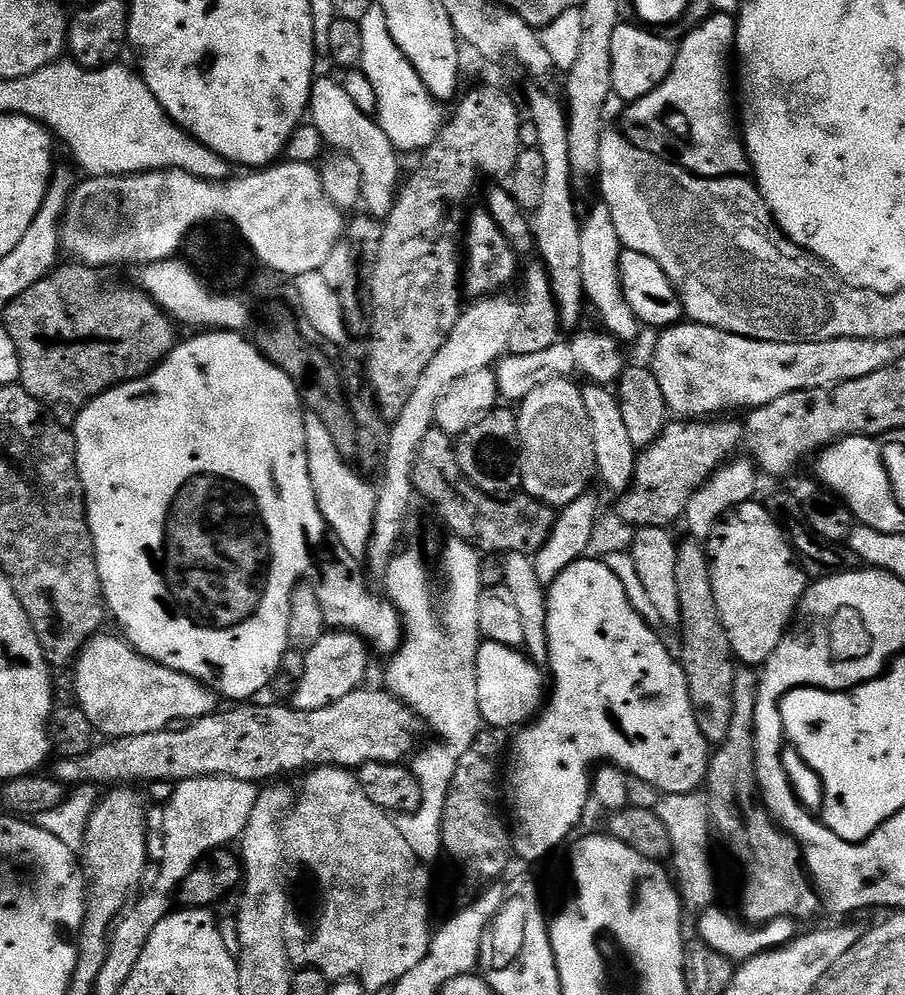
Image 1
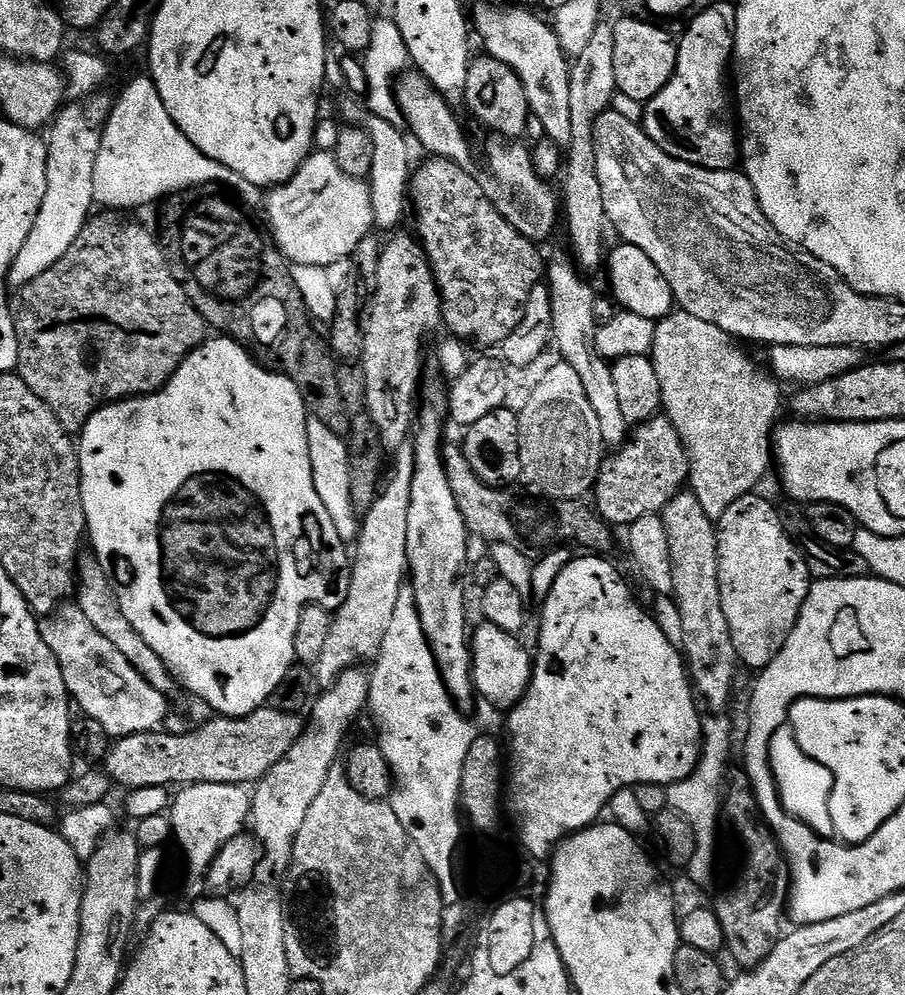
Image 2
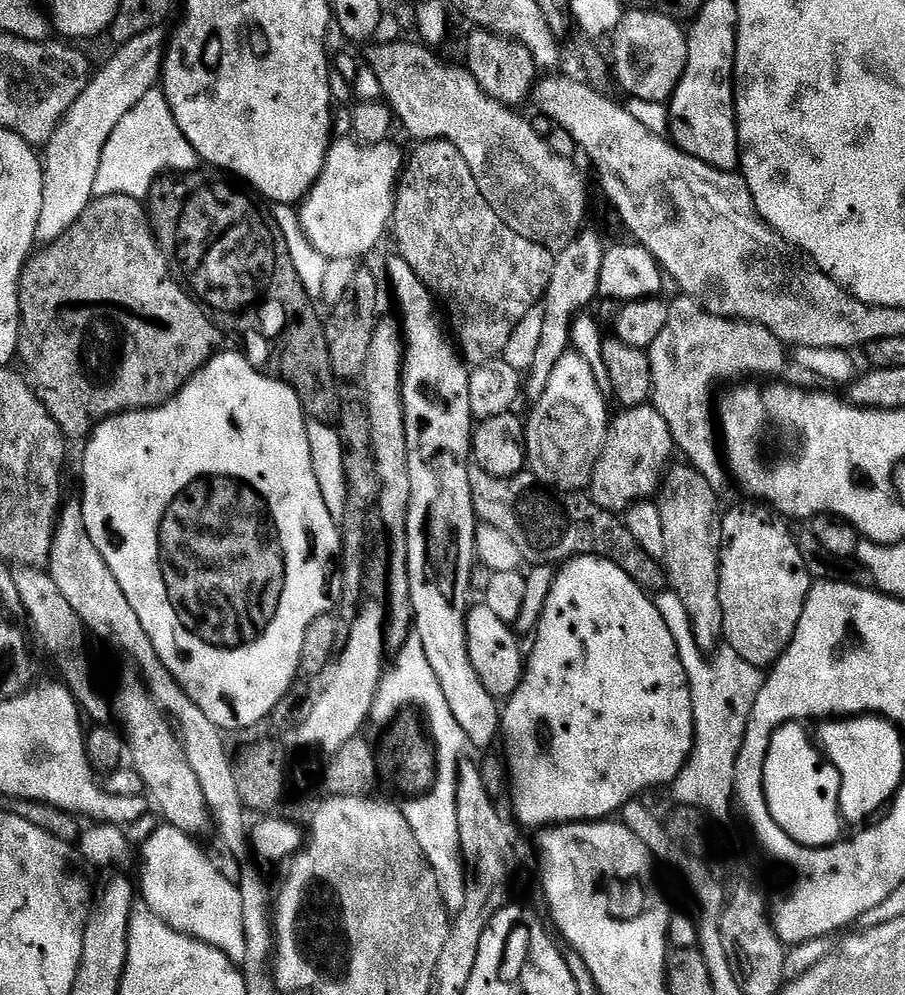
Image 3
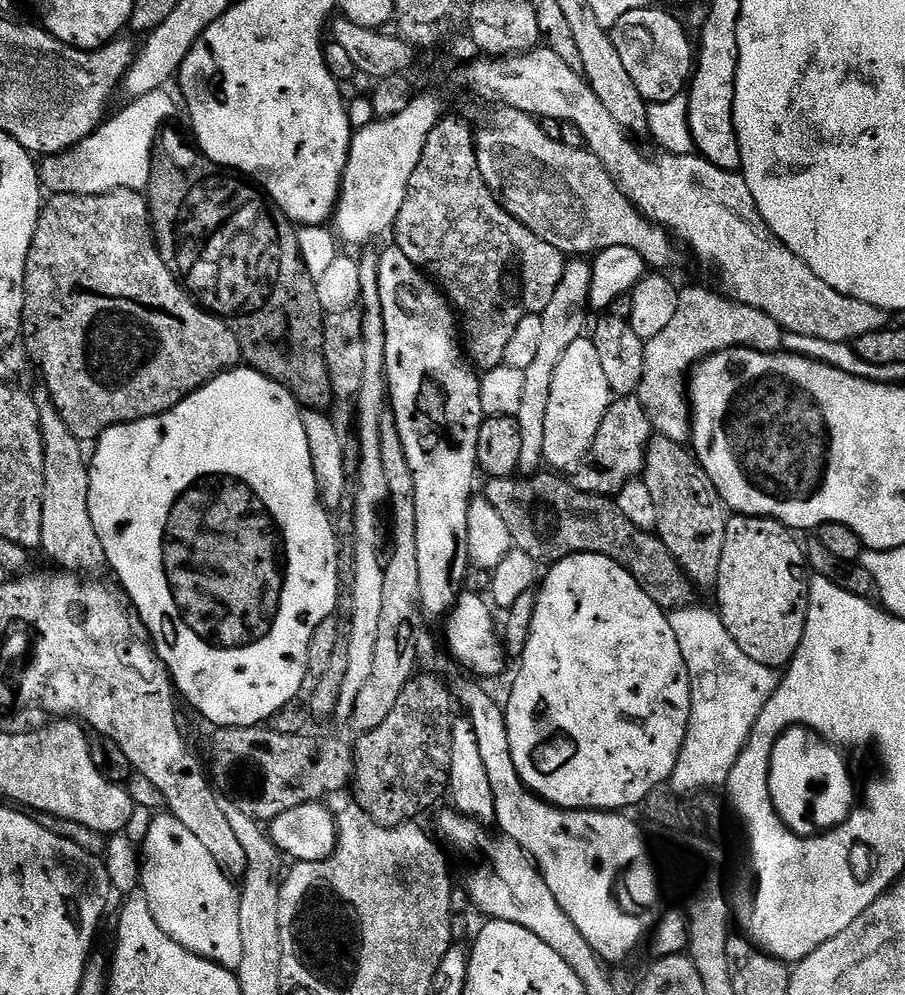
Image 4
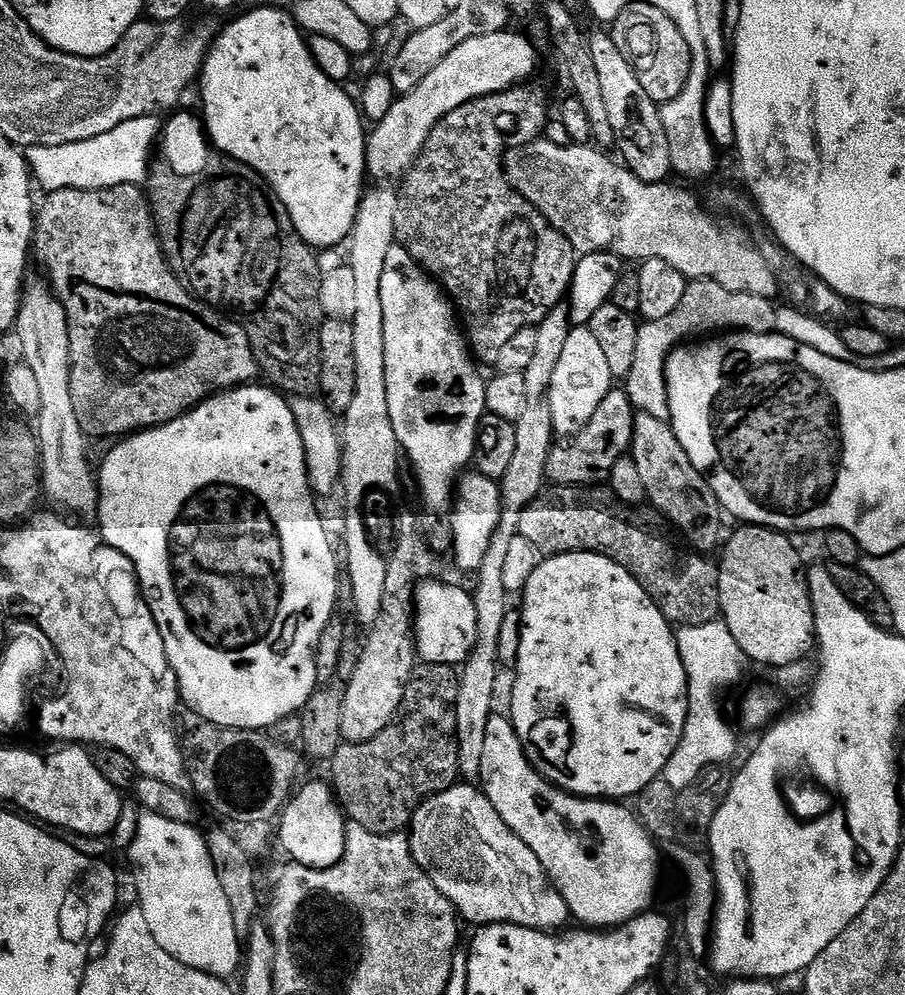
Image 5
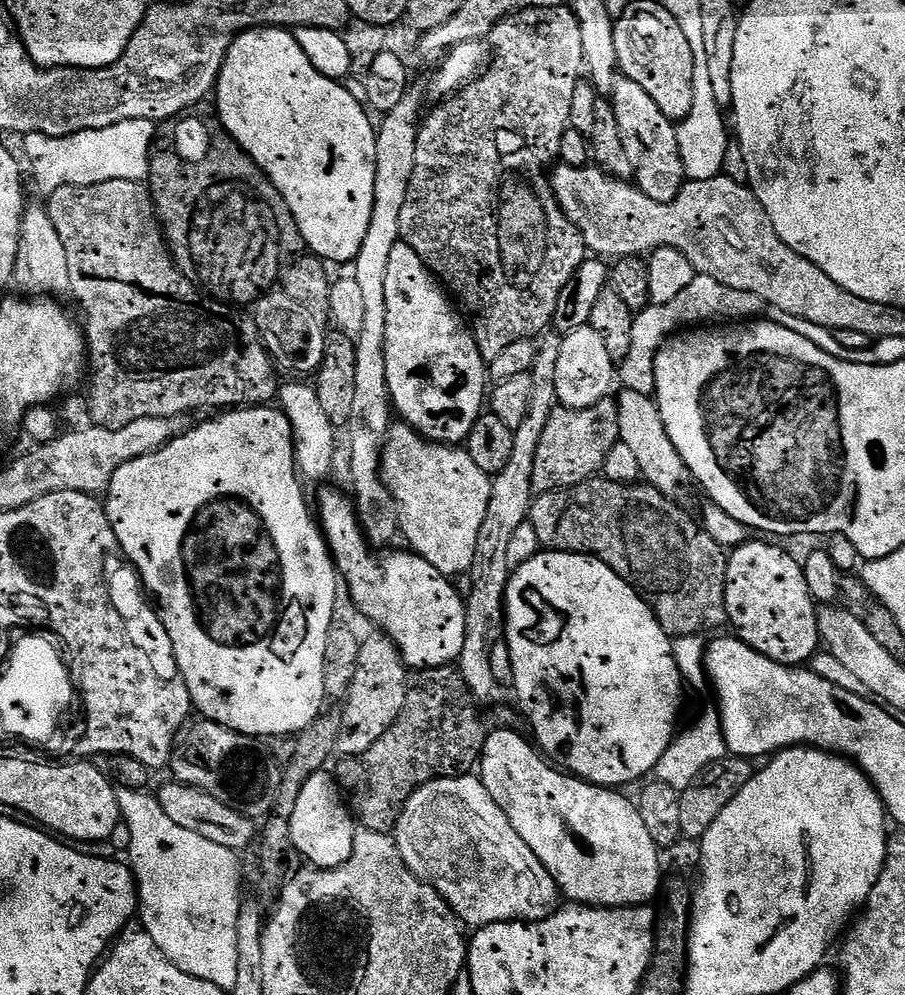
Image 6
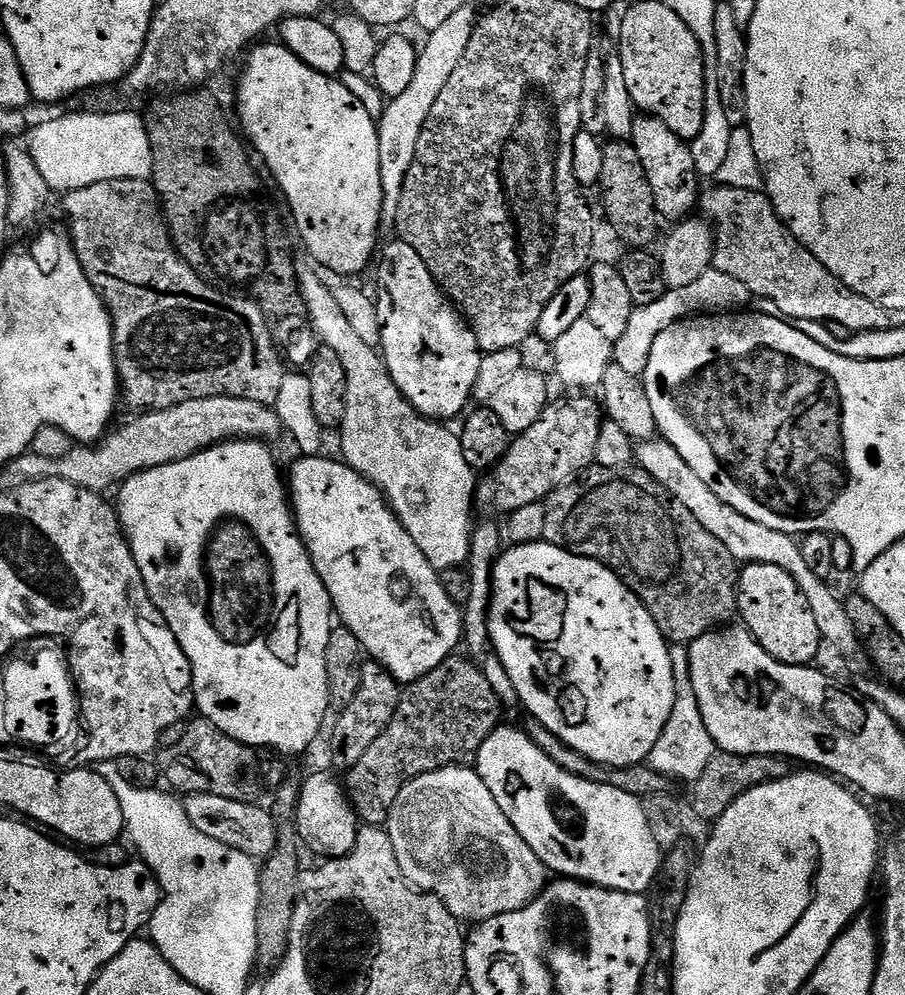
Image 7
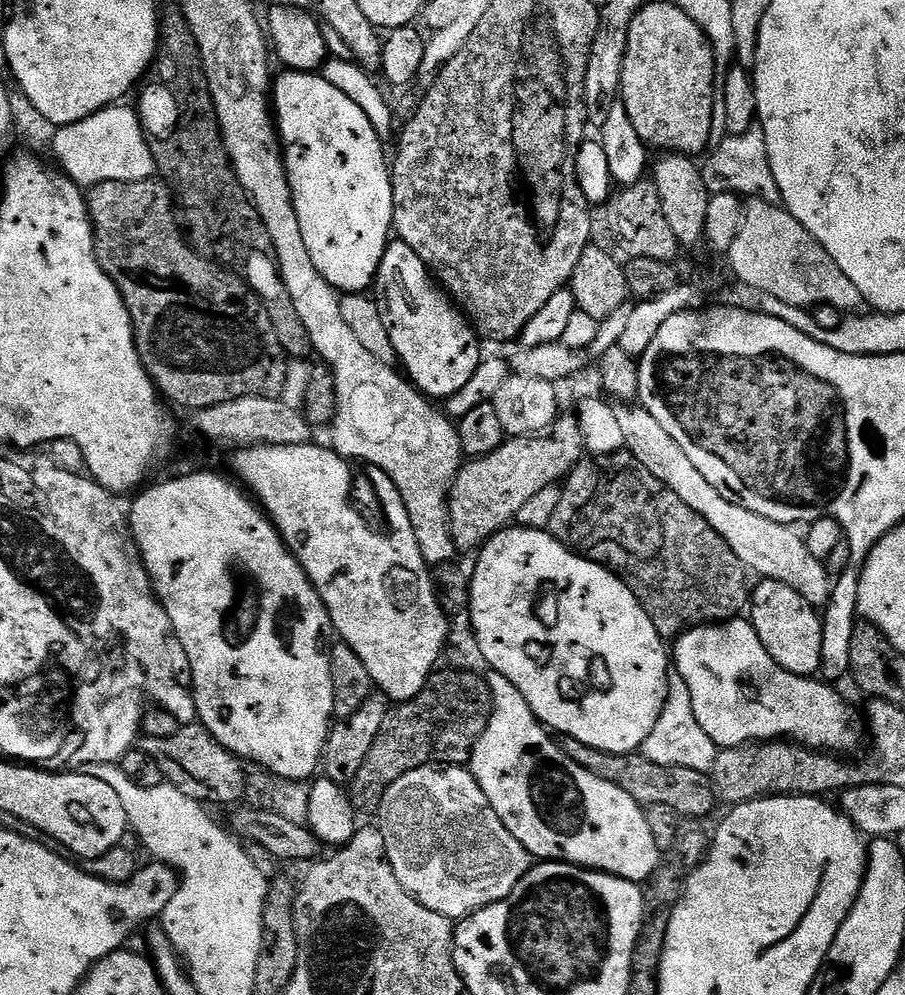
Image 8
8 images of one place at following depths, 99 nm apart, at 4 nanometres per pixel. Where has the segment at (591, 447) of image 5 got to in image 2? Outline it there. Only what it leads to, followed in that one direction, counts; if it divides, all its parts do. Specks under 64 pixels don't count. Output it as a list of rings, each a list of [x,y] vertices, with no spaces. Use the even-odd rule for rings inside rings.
[[[657,414],[644,424],[639,425],[629,435],[628,439],[611,454],[605,455],[604,465],[596,479],[594,497],[596,496],[595,511],[601,520],[609,526],[621,524],[627,526],[638,522],[638,518],[660,516],[664,508],[688,484],[688,455],[684,449],[682,438],[678,438],[678,430],[663,414]]]

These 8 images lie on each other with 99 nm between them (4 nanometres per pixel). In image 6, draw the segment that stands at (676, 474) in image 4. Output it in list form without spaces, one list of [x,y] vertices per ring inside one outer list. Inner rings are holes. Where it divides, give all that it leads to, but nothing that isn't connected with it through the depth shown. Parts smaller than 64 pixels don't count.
[[[624,388],[621,396],[615,397],[618,406],[618,426],[620,443],[625,444],[634,453],[634,459],[640,467],[640,475],[653,488],[658,489],[666,498],[677,502],[688,502],[694,489],[692,474],[682,462],[682,454],[670,442],[670,434],[666,434],[666,422],[662,422],[662,414],[658,410],[655,399],[646,394],[638,394],[635,390]]]

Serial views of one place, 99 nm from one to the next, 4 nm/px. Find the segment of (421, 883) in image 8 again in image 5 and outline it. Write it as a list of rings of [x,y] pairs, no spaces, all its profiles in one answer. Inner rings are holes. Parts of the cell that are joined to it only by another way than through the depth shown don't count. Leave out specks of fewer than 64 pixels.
[[[457,782],[445,792],[422,801],[412,816],[410,843],[418,866],[442,890],[444,897],[456,909],[461,921],[483,926],[486,924],[517,924],[523,928],[536,928],[539,932],[555,933],[570,920],[570,913],[562,894],[548,883],[542,862],[502,822],[498,810],[489,802],[475,783]]]

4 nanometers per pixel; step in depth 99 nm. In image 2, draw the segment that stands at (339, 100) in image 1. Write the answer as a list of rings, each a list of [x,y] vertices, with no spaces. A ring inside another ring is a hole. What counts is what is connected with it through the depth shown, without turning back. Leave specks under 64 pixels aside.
[[[352,98],[347,99],[342,104],[342,114],[346,120],[344,122],[366,131],[373,146],[373,164],[368,177],[368,185],[371,190],[371,206],[374,210],[375,227],[378,230],[380,228],[390,230],[389,232],[395,231],[394,228],[401,222],[405,210],[408,210],[408,195],[412,177],[409,141],[397,125],[378,118],[359,101]]]

